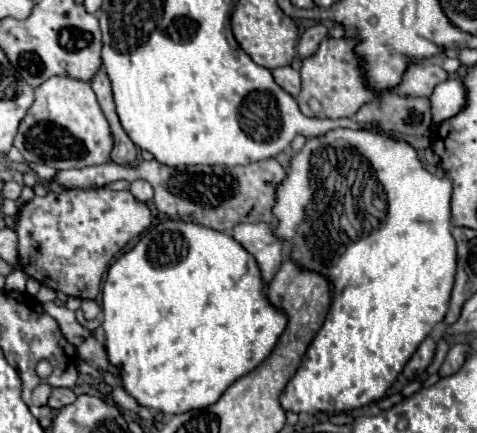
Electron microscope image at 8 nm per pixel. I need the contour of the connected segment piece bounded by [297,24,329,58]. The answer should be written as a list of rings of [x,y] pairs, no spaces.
[[[315,24],[315,26],[311,26],[309,30],[305,30],[303,36],[301,36],[301,40],[299,40],[299,46],[297,46],[299,58],[311,56],[311,54],[317,50],[319,42],[321,42],[327,34],[329,34],[329,30],[327,30],[325,24]]]

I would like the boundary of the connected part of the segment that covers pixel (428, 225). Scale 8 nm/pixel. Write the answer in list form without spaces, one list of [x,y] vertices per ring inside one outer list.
[[[335,128],[329,130],[323,136],[309,138],[305,146],[291,158],[289,166],[285,168],[285,180],[279,184],[277,194],[275,194],[275,204],[273,204],[273,216],[277,218],[277,224],[273,226],[275,236],[279,240],[289,244],[287,258],[301,270],[309,272],[319,272],[325,276],[331,284],[333,290],[333,300],[331,308],[325,316],[325,322],[321,330],[315,336],[315,342],[309,346],[299,370],[295,376],[289,380],[287,388],[281,394],[281,406],[287,412],[295,414],[317,414],[317,412],[327,412],[327,414],[339,414],[339,412],[349,412],[355,408],[361,408],[365,404],[371,404],[375,400],[381,400],[385,392],[393,386],[397,380],[399,372],[407,364],[407,360],[413,356],[417,346],[429,336],[435,324],[439,324],[449,308],[449,298],[451,298],[451,288],[455,280],[457,268],[457,247],[456,242],[451,236],[451,210],[449,210],[449,200],[451,200],[451,190],[453,182],[443,176],[435,176],[425,170],[419,150],[413,148],[409,142],[395,140],[393,134],[389,132],[379,132],[375,128],[361,128],[361,130],[351,130],[351,128]]]

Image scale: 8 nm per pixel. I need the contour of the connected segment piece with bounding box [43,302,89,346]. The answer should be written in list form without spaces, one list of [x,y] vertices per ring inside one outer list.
[[[47,302],[47,304],[43,304],[43,310],[57,320],[57,324],[59,324],[59,328],[61,328],[61,332],[63,332],[63,336],[65,336],[65,340],[67,340],[69,344],[79,346],[79,344],[89,336],[89,330],[85,330],[85,328],[77,322],[75,312],[71,312],[69,308],[57,306],[55,302]]]

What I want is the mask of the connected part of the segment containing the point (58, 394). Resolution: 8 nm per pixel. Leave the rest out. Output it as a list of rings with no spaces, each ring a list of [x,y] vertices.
[[[55,388],[51,398],[49,398],[49,406],[55,408],[55,410],[61,410],[65,408],[67,404],[73,404],[75,402],[75,392],[73,390],[67,390],[67,388]]]

